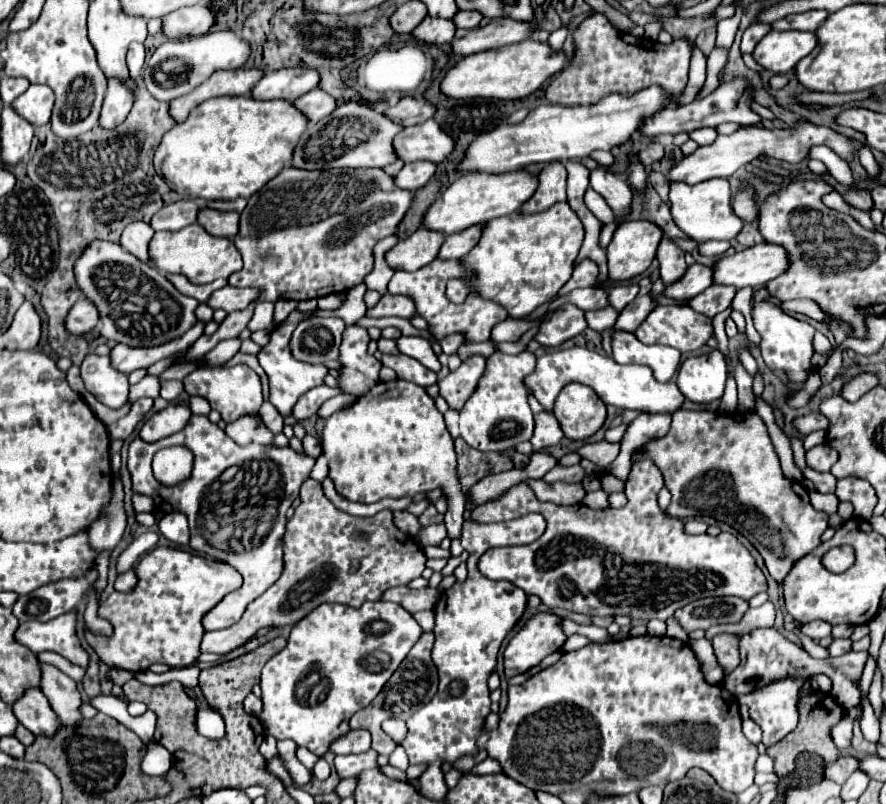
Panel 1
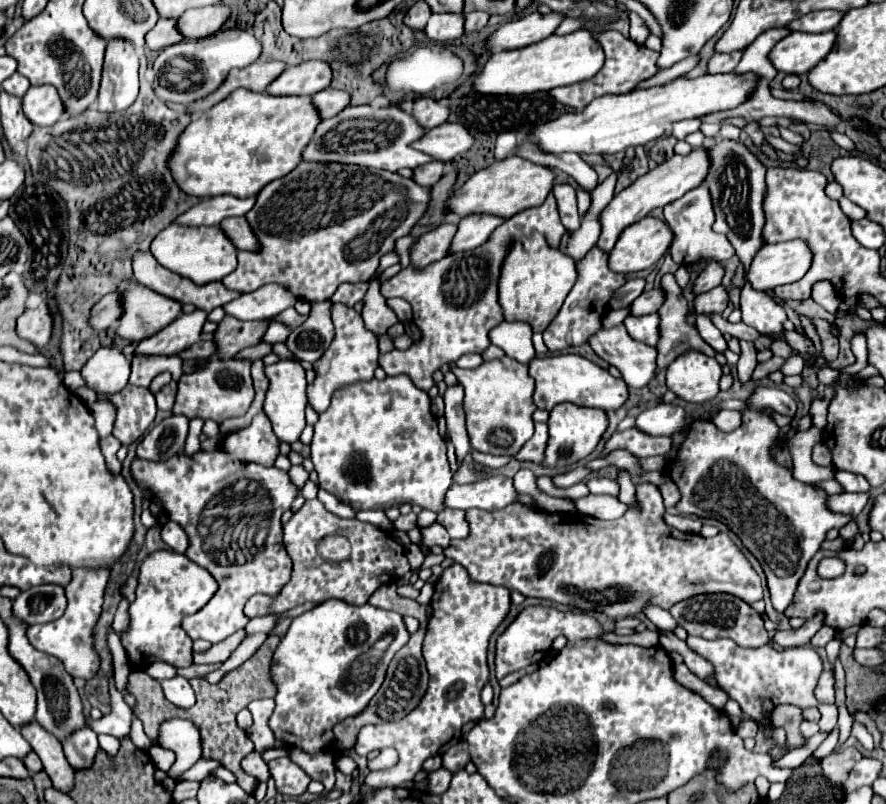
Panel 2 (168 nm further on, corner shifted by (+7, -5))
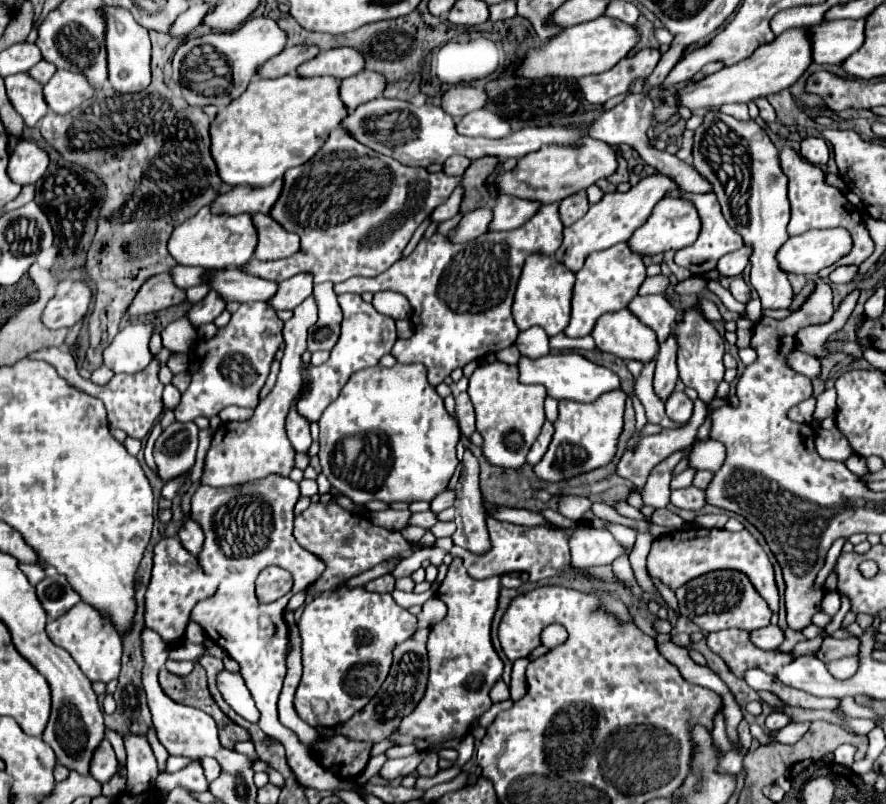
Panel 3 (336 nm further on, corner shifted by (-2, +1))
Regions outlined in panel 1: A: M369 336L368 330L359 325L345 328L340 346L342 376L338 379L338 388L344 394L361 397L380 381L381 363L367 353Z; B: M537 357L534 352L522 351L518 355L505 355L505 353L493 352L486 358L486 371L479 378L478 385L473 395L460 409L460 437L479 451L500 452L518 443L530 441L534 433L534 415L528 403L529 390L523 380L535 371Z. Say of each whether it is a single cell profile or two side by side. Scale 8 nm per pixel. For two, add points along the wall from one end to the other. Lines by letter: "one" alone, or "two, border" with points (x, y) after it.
A: one
B: one

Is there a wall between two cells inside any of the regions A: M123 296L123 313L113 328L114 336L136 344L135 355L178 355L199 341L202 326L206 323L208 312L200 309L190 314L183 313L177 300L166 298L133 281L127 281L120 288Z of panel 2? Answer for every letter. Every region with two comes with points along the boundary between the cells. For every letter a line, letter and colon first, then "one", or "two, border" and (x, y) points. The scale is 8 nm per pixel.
A: two, border (183, 313), (180, 313), (160, 330), (135, 343)

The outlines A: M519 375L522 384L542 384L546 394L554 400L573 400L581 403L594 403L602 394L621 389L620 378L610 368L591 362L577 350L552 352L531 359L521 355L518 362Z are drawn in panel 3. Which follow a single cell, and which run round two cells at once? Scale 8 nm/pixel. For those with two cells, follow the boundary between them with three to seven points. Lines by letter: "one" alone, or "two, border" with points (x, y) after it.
A: one

